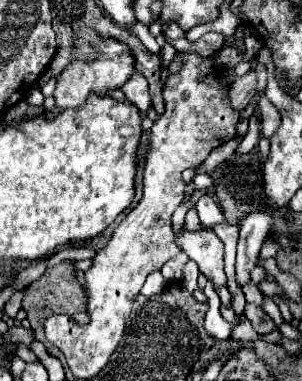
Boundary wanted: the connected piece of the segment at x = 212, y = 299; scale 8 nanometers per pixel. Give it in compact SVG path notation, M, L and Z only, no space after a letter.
M207 283L207 287L205 287L205 295L209 299L209 309L205 315L205 331L215 339L227 339L231 335L233 323L227 323L221 317L221 301L211 283Z

